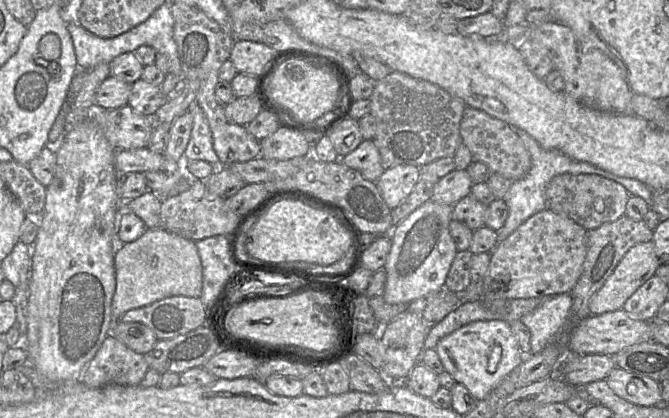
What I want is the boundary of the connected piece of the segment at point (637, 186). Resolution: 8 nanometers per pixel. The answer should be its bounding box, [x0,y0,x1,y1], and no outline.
[497,127,653,243]

